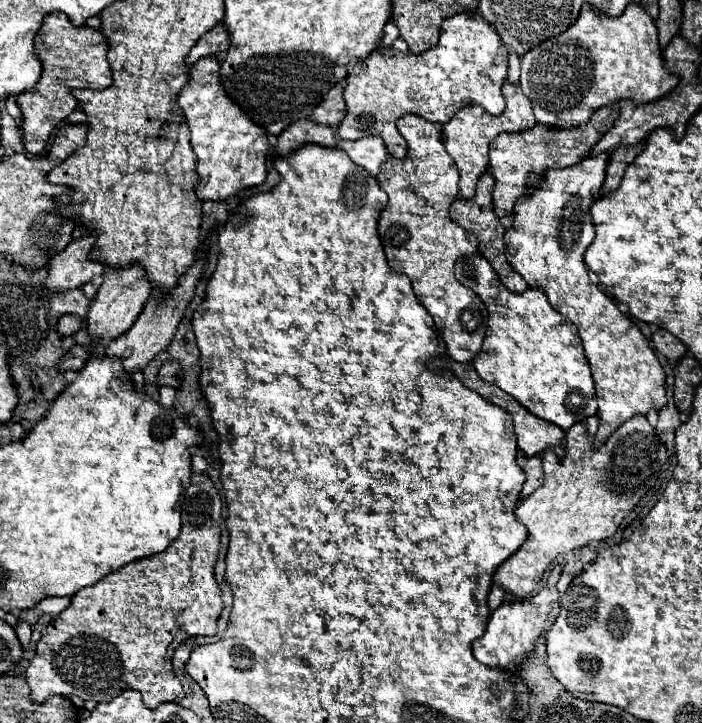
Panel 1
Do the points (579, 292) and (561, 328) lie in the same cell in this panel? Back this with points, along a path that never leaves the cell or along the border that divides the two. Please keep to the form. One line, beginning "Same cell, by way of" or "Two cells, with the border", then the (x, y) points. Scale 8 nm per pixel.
Two cells, with the border (529, 286), (543, 289), (550, 305), (576, 326), (586, 361), (590, 364), (597, 400)

